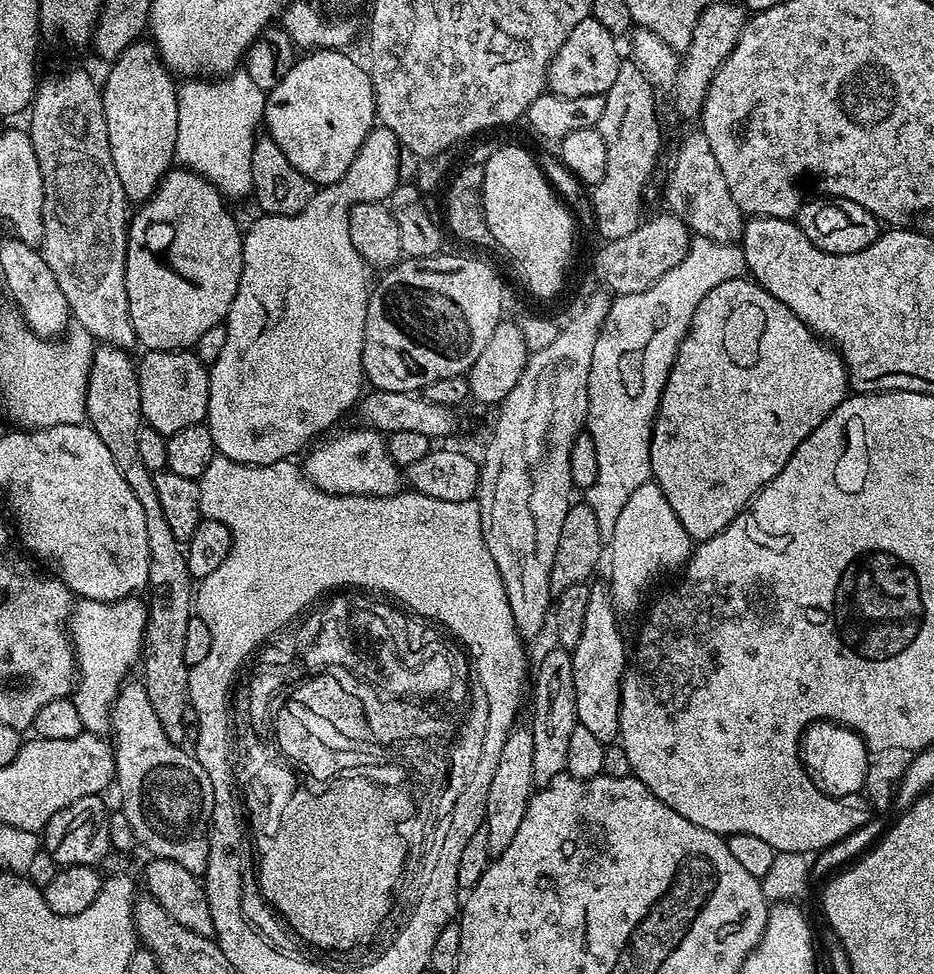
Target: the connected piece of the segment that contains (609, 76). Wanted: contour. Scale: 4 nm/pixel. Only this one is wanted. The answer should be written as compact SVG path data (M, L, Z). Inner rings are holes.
M591 14L582 22L578 22L578 26L570 30L566 42L550 62L547 91L562 98L583 98L586 94L605 96L610 86L614 86L614 78L618 78L618 70L622 63L620 48L616 42L617 37Z

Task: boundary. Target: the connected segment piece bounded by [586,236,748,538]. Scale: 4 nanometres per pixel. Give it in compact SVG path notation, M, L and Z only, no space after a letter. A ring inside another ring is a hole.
M696 236L689 244L688 252L674 266L674 270L666 270L666 274L662 274L662 278L658 278L654 286L638 294L616 296L612 300L610 310L606 314L606 322L598 334L598 342L594 342L586 421L586 435L594 442L594 450L598 456L598 478L594 478L594 486L586 489L586 502L590 510L594 510L594 518L598 518L601 537L611 537L614 522L618 522L618 514L622 514L622 506L626 506L630 494L634 494L638 486L652 480L650 466L652 424L656 420L656 411L660 405L660 395L666 386L666 378L680 349L680 341L684 339L694 318L698 302L702 302L702 298L706 298L706 294L710 294L714 286L722 286L722 282L739 280L747 272L743 247L735 243L723 244L710 238Z

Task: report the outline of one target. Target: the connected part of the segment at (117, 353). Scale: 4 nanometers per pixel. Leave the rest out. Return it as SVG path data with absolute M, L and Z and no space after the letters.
M100 344L93 351L92 365L88 375L88 389L86 390L86 423L89 428L102 438L106 450L110 450L110 458L114 458L114 466L122 470L122 478L126 478L126 486L134 490L134 498L142 506L142 514L146 514L146 543L150 546L150 574L148 575L147 591L152 597L147 597L148 625L144 628L144 651L142 653L142 668L144 676L142 683L146 694L150 694L150 706L154 706L154 714L158 714L158 722L162 722L162 730L166 730L166 738L178 745L184 744L184 727L182 714L186 714L188 703L188 663L186 662L185 643L186 626L194 614L194 579L187 568L185 545L178 538L174 538L170 526L166 523L166 514L162 514L162 502L158 502L158 490L154 474L142 466L142 458L138 454L138 430L142 426L140 414L140 377L138 364L131 360L129 353L122 348L115 348L109 344Z

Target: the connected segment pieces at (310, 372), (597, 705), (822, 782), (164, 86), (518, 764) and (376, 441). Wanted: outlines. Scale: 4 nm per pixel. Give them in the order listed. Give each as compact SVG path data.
M383 126L373 127L371 134L366 138L366 142L362 142L360 147L360 153L354 158L354 162L350 162L350 170L346 170L346 174L342 174L342 178L337 184L325 184L317 187L315 194L310 198L310 203L306 205L306 210L302 210L298 214L293 216L265 216L261 215L259 219L246 230L246 246L242 250L242 278L238 282L238 294L234 294L234 302L230 306L228 311L228 319L226 321L226 346L222 350L222 354L218 354L216 361L210 365L210 371L208 374L208 414L206 417L206 423L210 434L212 435L212 441L216 447L217 453L226 458L230 458L233 464L273 464L279 460L287 460L295 457L295 452L300 451L306 444L311 445L313 441L317 439L321 434L327 433L332 423L339 418L343 412L348 412L357 407L358 401L361 399L362 391L360 387L365 387L366 381L364 379L364 367L362 366L362 350L364 349L364 327L366 326L366 306L368 305L368 293L370 291L370 280L368 284L368 275L370 275L369 269L366 267L364 260L358 254L358 250L354 250L354 246L350 242L350 210L356 204L362 202L384 202L391 196L392 192L402 182L402 176L400 176L400 152L402 153L402 145L400 139L392 133L389 128Z
M593 583L582 638L578 638L578 646L570 650L574 666L574 707L578 709L576 722L586 726L586 730L606 746L620 739L620 687L630 659L626 648L624 652L624 636L616 616L618 609L612 602L609 585Z
M833 721L809 724L800 739L800 756L816 788L832 799L844 800L846 796L863 791L870 767L870 750L852 729Z
M144 38L131 44L109 68L112 69L109 70L108 77L102 80L102 95L114 174L118 174L118 182L122 182L122 190L129 201L143 202L156 193L157 188L164 182L164 176L176 160L178 84L173 73L161 64L160 52L156 45Z
M517 726L508 735L506 746L502 746L502 754L498 767L494 770L494 779L490 782L490 791L486 794L486 814L484 829L490 841L490 854L493 858L500 856L506 846L510 846L518 825L526 814L526 806L534 791L534 738L531 727Z
M359 427L324 438L329 440L321 439L302 464L304 475L314 487L331 496L396 495L402 488L402 472L390 458L387 439L373 428Z

